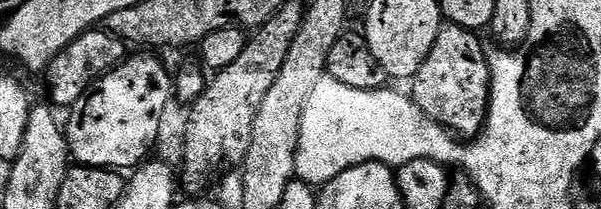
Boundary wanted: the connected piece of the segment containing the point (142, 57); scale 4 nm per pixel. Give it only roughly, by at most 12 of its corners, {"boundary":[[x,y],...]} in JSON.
{"boundary":[[135,53],[69,108],[81,167],[120,173],[159,139],[173,75]]}

